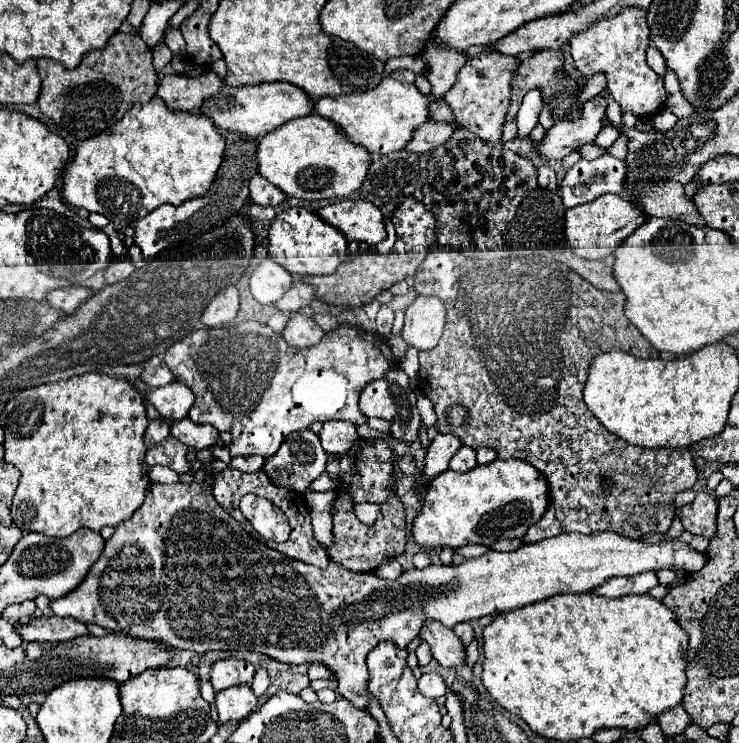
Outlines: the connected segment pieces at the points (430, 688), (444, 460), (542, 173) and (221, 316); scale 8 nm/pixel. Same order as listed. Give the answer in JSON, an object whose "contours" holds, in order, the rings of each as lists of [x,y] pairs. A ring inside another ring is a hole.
{"contours":[[[[427,672],[427,674],[421,674],[421,678],[417,680],[419,682],[419,692],[427,698],[439,698],[447,692],[447,684],[445,680],[441,678],[441,674],[437,672]]],[[[437,434],[435,440],[431,442],[431,446],[427,448],[427,456],[423,460],[423,474],[415,480],[415,488],[417,492],[423,492],[429,480],[433,480],[435,476],[439,476],[441,472],[445,472],[449,468],[449,460],[451,456],[461,448],[459,438],[455,438],[453,434]]],[[[541,166],[539,168],[539,186],[541,188],[547,188],[547,190],[551,190],[551,192],[557,192],[557,188],[559,188],[559,184],[557,184],[557,178],[555,178],[555,172],[553,172],[553,168],[549,168],[549,166]]],[[[227,286],[209,302],[201,316],[201,322],[207,328],[227,326],[235,320],[237,312],[239,312],[239,292],[235,286]]]]}

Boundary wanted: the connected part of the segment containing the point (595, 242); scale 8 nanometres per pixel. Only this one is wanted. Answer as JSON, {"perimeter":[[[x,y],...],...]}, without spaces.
{"perimeter":[[[599,196],[599,200],[593,200],[591,204],[581,204],[565,212],[565,238],[573,254],[587,260],[597,260],[613,254],[613,250],[621,246],[623,240],[633,234],[645,220],[645,214],[623,196]]]}

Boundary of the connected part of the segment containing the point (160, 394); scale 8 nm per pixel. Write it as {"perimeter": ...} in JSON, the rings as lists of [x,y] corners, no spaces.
{"perimeter":[[[173,382],[155,390],[149,390],[145,398],[155,406],[155,410],[167,420],[183,420],[187,418],[193,406],[193,392],[181,384]]]}

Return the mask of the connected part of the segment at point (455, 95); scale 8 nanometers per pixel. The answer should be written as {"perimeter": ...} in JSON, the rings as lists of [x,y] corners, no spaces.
{"perimeter":[[[479,54],[471,58],[461,68],[453,88],[443,96],[445,102],[453,108],[457,124],[475,132],[481,140],[489,144],[499,142],[503,132],[503,120],[505,120],[509,98],[511,98],[511,80],[519,64],[521,60],[517,60],[515,56],[505,56],[505,54]]]}

